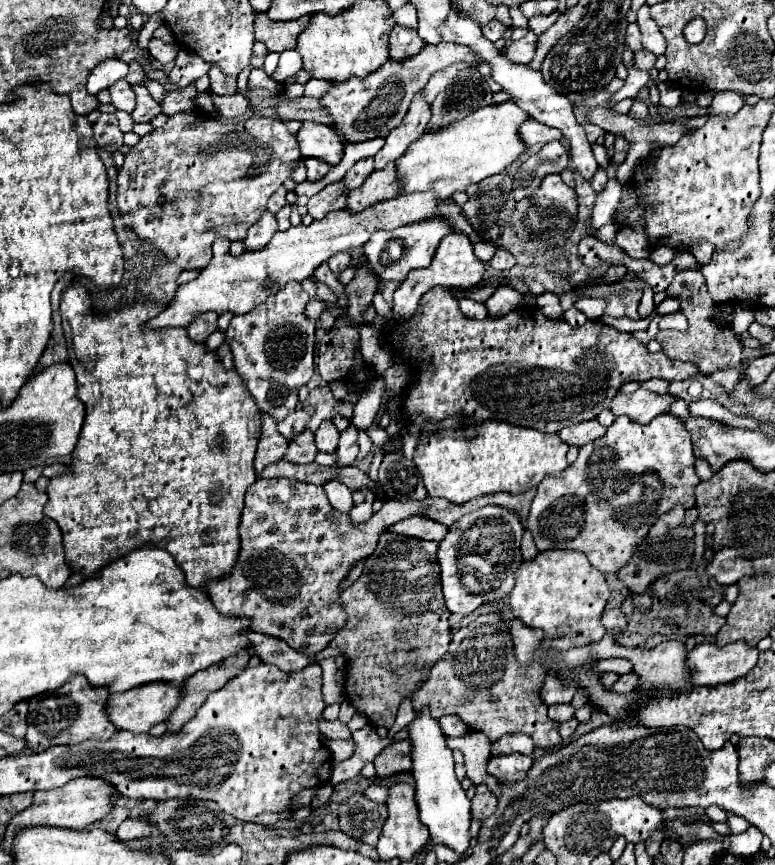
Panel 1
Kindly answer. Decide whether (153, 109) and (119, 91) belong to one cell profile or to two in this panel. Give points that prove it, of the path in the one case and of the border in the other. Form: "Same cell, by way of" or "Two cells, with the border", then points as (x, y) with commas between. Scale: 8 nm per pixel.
Two cells, with the border (131, 85), (136, 97), (136, 107), (133, 109), (133, 112), (131, 113)

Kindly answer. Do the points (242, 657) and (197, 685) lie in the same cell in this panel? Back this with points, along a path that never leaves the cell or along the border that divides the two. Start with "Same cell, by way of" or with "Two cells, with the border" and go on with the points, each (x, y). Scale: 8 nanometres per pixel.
Same cell, by way of (220, 674)

